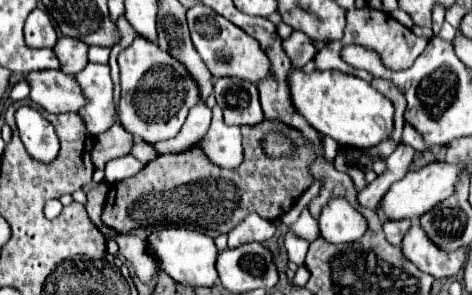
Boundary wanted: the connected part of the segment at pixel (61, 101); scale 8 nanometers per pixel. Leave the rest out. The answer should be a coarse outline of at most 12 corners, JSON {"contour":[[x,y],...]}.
{"contour":[[59,69],[31,71],[31,101],[49,113],[85,107],[79,83]]}

